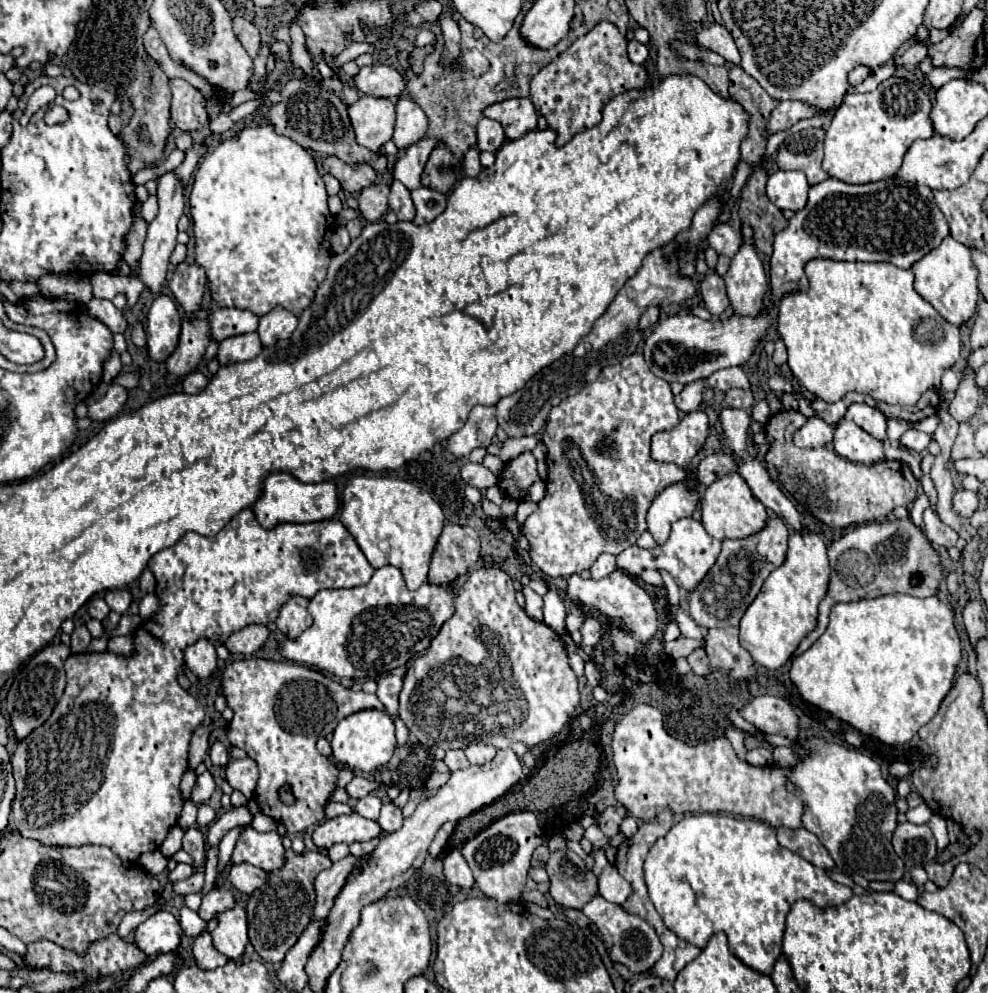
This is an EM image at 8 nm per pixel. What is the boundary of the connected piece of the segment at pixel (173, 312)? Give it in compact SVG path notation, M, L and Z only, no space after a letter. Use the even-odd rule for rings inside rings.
M158 295L148 311L146 339L148 355L154 361L166 361L178 345L180 311L170 295Z

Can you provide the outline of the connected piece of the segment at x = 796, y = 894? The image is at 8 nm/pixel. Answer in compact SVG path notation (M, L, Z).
M686 815L654 843L644 863L644 873L650 899L670 931L700 949L706 947L714 933L724 931L732 955L764 975L772 973L776 959L782 955L786 915L794 901L808 899L816 907L828 909L852 897L848 885L832 881L824 869L814 867L800 855L780 847L774 827L754 819L734 819L730 815Z

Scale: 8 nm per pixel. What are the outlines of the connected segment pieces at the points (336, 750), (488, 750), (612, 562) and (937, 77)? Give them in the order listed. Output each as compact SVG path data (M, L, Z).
M364 709L358 713L352 713L344 717L334 733L332 733L332 753L350 769L360 769L364 773L376 771L380 765L386 765L396 749L396 737L394 737L394 721L392 717L382 709Z
M472 743L466 747L466 757L472 765L484 765L484 763L490 763L496 755L496 749L492 745L486 745L486 743Z
M602 553L590 567L590 573L592 573L592 579L602 579L610 575L614 569L616 569L616 557L610 553Z
M932 69L932 73L928 75L928 79L930 79L930 83L936 87L936 89L940 89L944 83L948 83L952 77L966 77L968 73L966 71L960 71L960 69Z

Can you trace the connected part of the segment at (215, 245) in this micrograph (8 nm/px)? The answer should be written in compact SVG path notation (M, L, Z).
M258 125L258 127L242 129L232 139L222 141L198 165L198 171L194 175L194 185L192 185L192 191L190 191L190 207L192 207L190 213L192 213L192 221L194 221L194 235L196 235L196 263L200 263L206 269L212 301L216 305L220 305L220 307L250 309L250 311L254 311L260 317L264 313L268 313L270 309L274 309L276 305L282 305L282 307L290 309L296 315L302 313L302 309L312 301L314 291L318 289L318 285L326 277L326 269L328 269L328 263L330 263L330 257L332 257L330 235L332 235L332 231L336 227L336 219L328 211L328 195L326 195L326 189L324 189L322 175L318 173L314 157L302 145L298 145L296 141L292 141L292 139L288 139L284 135L278 135L272 125Z

